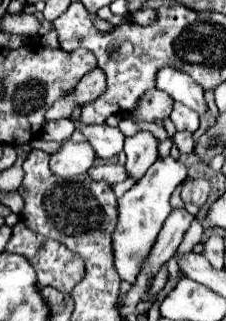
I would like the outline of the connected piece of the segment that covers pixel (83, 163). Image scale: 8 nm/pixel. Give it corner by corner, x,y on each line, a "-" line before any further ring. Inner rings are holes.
64,141
60,149
50,159
50,169
58,177
70,177
86,173
96,159
96,153
92,151
92,145
88,141

